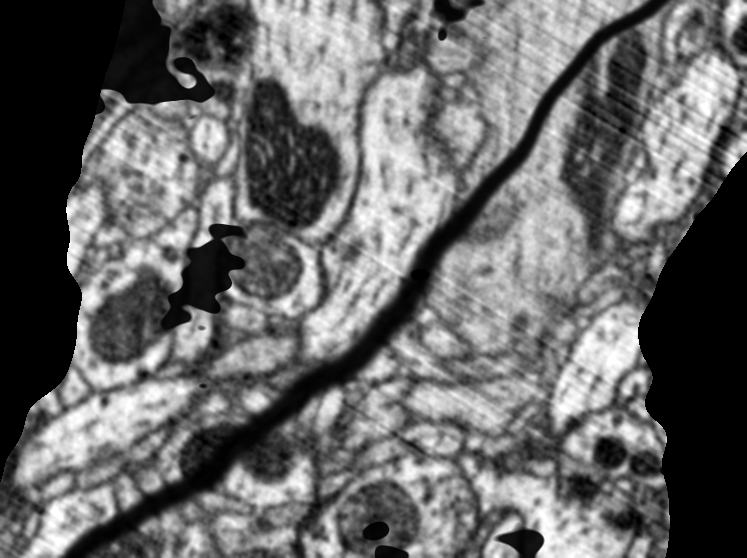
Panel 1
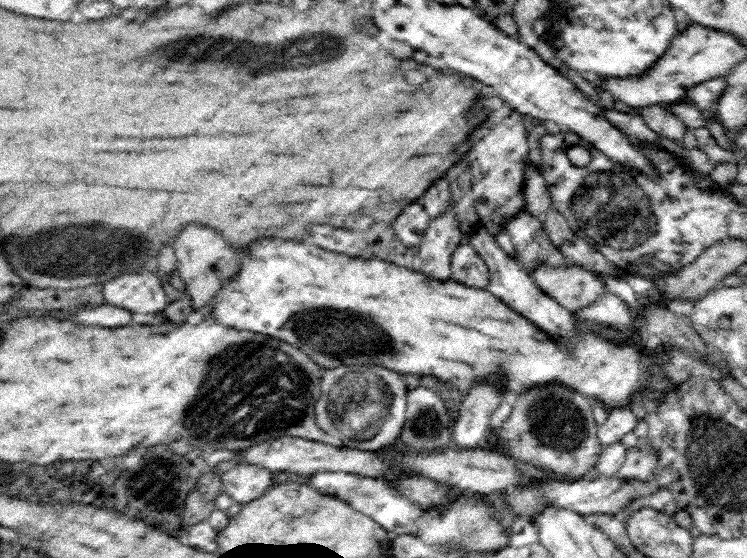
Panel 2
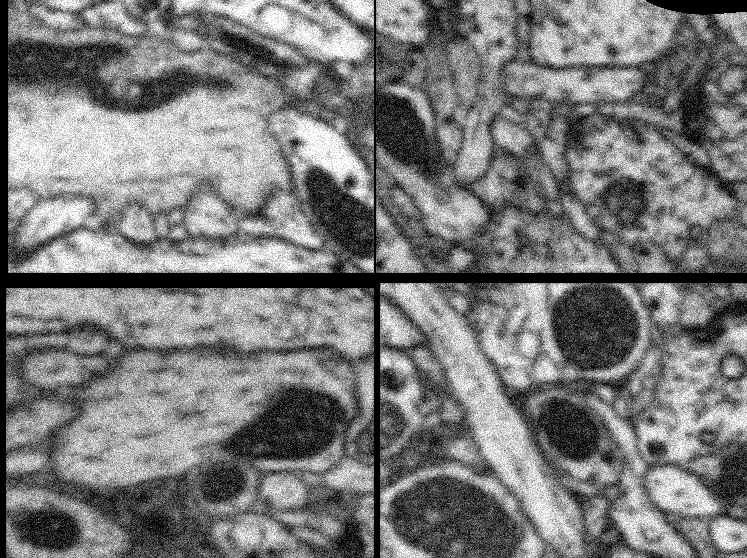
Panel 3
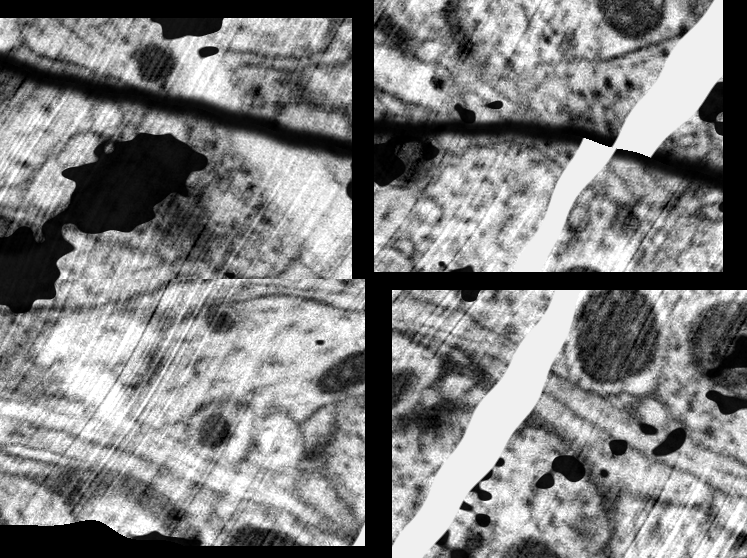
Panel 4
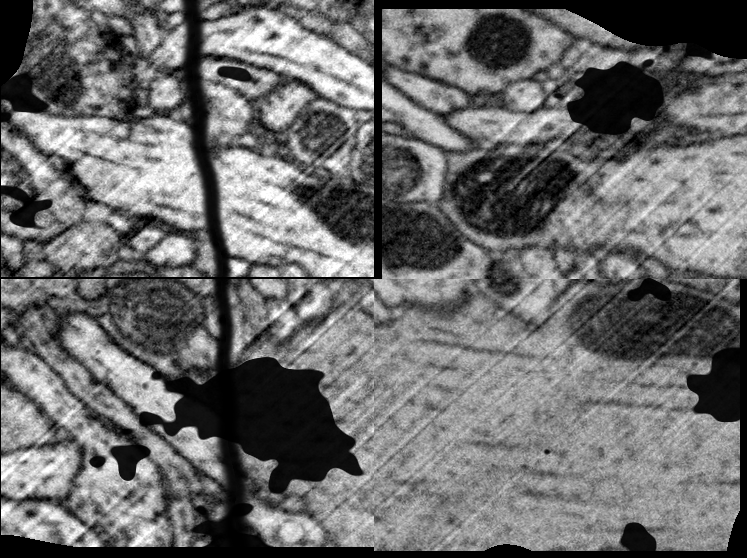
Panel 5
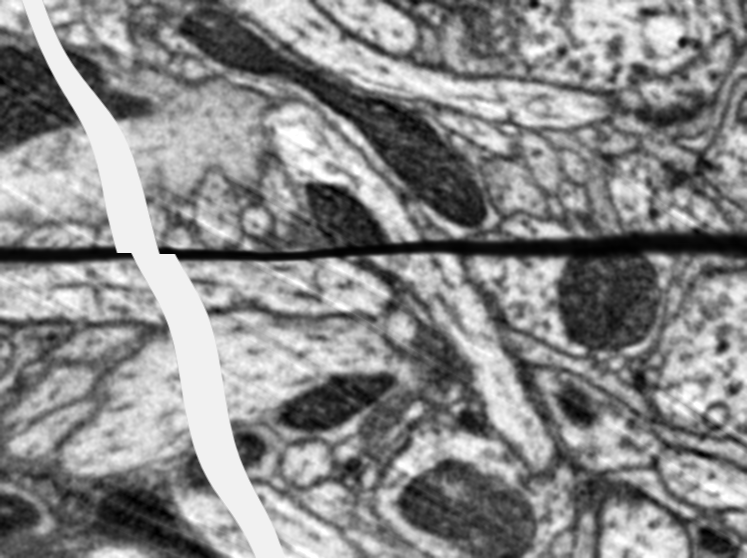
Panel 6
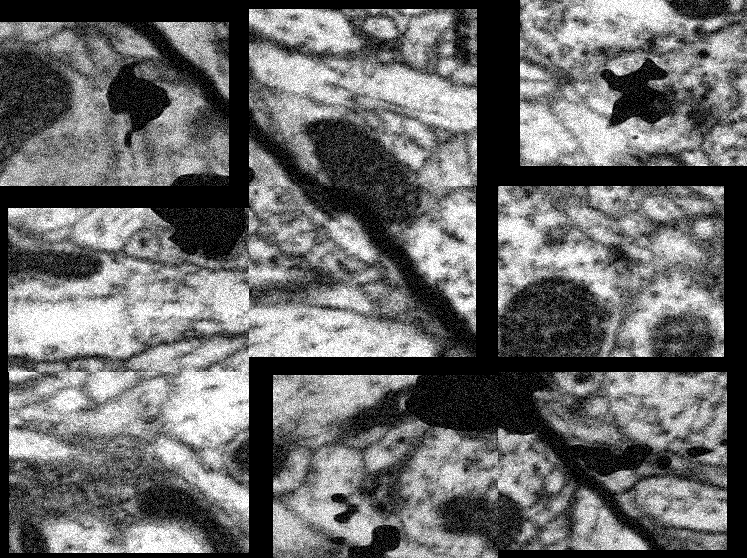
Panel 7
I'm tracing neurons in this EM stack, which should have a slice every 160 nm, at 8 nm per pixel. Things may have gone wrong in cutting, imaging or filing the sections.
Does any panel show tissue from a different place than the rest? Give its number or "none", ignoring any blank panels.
none

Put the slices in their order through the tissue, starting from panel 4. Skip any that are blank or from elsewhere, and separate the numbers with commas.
4, 7, 6, 3, 1, 2, 5

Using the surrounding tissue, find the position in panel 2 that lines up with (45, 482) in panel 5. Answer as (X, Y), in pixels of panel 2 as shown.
(701, 40)

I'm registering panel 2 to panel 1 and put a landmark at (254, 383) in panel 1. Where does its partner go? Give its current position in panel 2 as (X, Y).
(483, 400)

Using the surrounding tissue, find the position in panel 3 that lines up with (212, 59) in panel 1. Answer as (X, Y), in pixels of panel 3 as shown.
(191, 501)

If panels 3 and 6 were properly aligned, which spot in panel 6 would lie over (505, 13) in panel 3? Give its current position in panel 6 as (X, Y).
(507, 33)

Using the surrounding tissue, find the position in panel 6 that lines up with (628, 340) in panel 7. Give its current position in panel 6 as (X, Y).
(686, 309)

